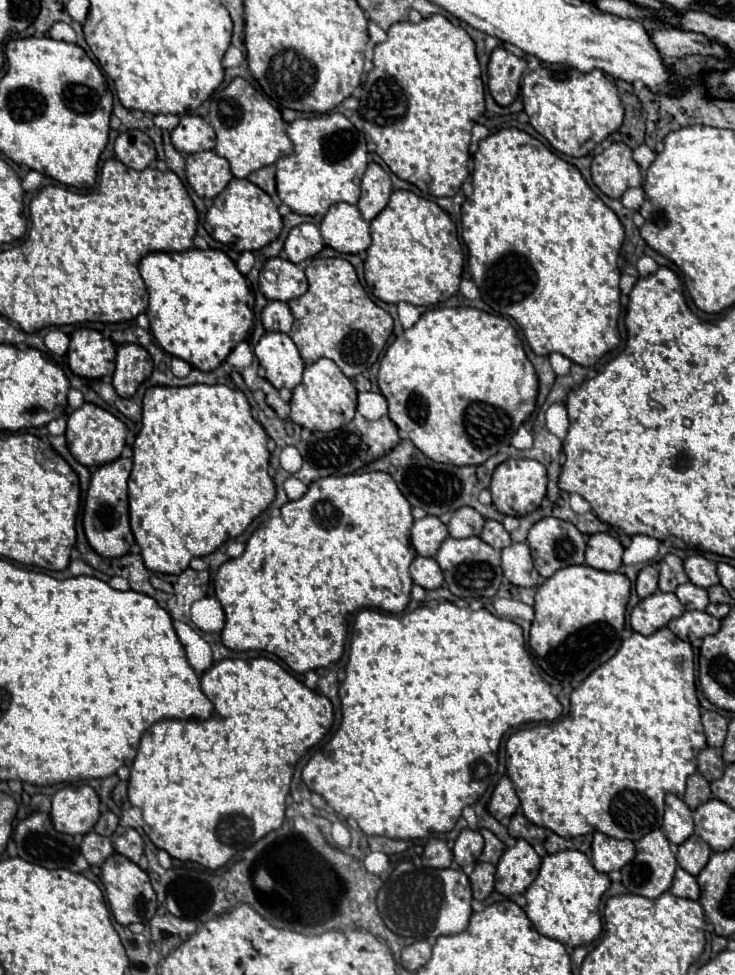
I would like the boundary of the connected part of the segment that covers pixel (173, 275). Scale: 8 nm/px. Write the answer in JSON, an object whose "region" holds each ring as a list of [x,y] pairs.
{"region":[[[219,249],[149,253],[139,261],[149,291],[149,323],[159,347],[199,371],[217,369],[253,327],[253,293],[235,263]]]}

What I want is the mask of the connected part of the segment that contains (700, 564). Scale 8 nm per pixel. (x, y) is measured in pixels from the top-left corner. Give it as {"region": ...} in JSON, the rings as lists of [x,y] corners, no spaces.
{"region":[[[693,555],[693,557],[685,559],[685,573],[693,585],[703,587],[703,589],[709,589],[711,585],[719,583],[715,563],[707,561],[701,555]]]}

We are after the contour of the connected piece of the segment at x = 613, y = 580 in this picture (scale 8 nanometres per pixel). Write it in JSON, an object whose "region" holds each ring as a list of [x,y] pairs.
{"region":[[[571,565],[549,577],[535,595],[535,619],[531,623],[529,649],[535,663],[551,677],[563,683],[583,681],[601,663],[609,661],[621,645],[621,633],[625,627],[625,611],[629,603],[631,583],[623,573],[605,573],[587,565]]]}

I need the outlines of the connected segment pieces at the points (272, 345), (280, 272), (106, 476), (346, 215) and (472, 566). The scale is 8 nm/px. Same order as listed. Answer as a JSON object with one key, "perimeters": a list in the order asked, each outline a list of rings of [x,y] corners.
{"perimeters":[[[[265,333],[255,345],[255,355],[261,367],[267,371],[267,381],[275,389],[295,389],[301,383],[305,363],[299,355],[297,345],[287,333]]],[[[273,257],[261,271],[259,287],[271,301],[291,301],[307,291],[307,277],[303,269],[289,259]]],[[[119,457],[113,463],[101,465],[91,475],[89,491],[85,497],[85,513],[83,513],[83,527],[89,545],[101,557],[121,557],[129,551],[135,543],[131,527],[129,527],[129,503],[127,503],[127,479],[131,473],[131,459]]],[[[337,203],[327,211],[321,221],[321,235],[325,245],[339,253],[361,253],[371,245],[369,223],[349,203]]],[[[447,537],[441,543],[435,561],[439,563],[439,567],[445,575],[447,589],[457,597],[463,597],[463,599],[467,599],[467,597],[489,599],[497,593],[497,589],[501,585],[501,577],[503,577],[501,553],[497,549],[493,549],[491,545],[487,545],[485,541],[481,541],[479,537],[467,537],[467,539]]]]}

